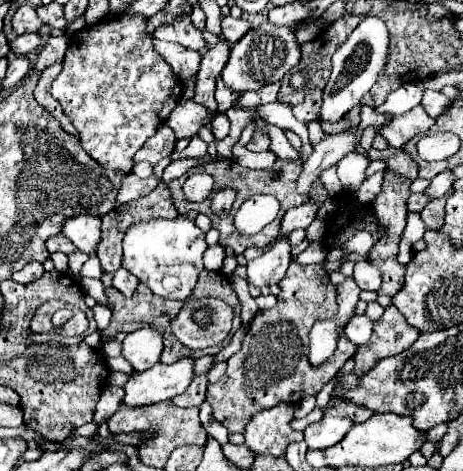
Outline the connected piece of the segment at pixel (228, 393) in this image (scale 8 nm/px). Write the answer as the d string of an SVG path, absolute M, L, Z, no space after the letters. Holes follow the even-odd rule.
M291 261L279 287L281 293L277 297L277 305L253 315L241 349L227 359L225 375L207 387L207 403L213 407L213 417L225 425L229 433L243 433L251 417L263 409L275 407L281 401L299 403L301 399L319 393L344 365L344 351L335 350L321 369L311 367L307 359L311 325L317 319L333 317L337 313L337 289L329 281L325 265L299 265ZM337 352L339 356L335 356Z

